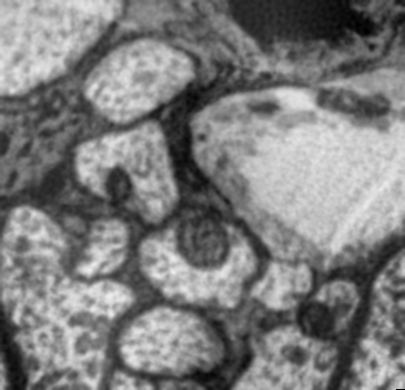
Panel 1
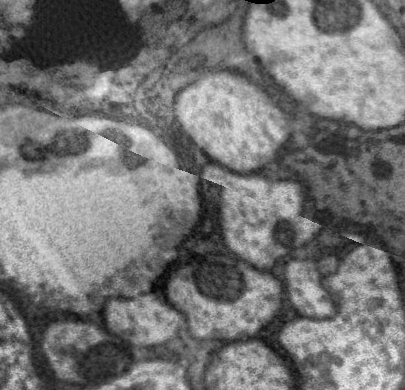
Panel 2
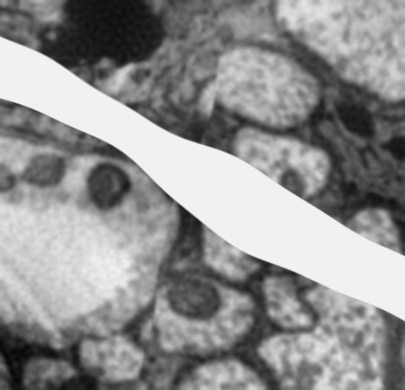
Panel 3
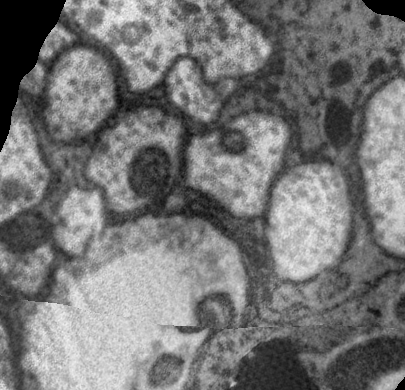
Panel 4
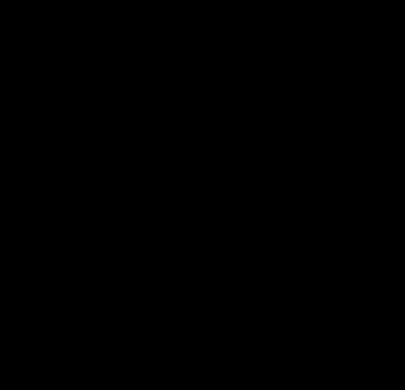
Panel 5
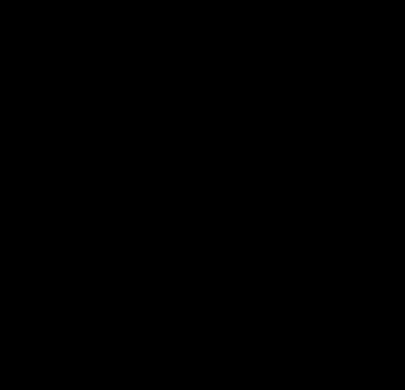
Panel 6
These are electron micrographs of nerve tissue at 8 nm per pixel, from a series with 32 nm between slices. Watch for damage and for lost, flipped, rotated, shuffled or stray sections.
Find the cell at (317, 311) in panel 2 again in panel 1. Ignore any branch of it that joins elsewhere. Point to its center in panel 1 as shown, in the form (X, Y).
(108, 248)

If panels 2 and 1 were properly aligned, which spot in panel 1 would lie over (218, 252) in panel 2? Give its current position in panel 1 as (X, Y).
(192, 206)

